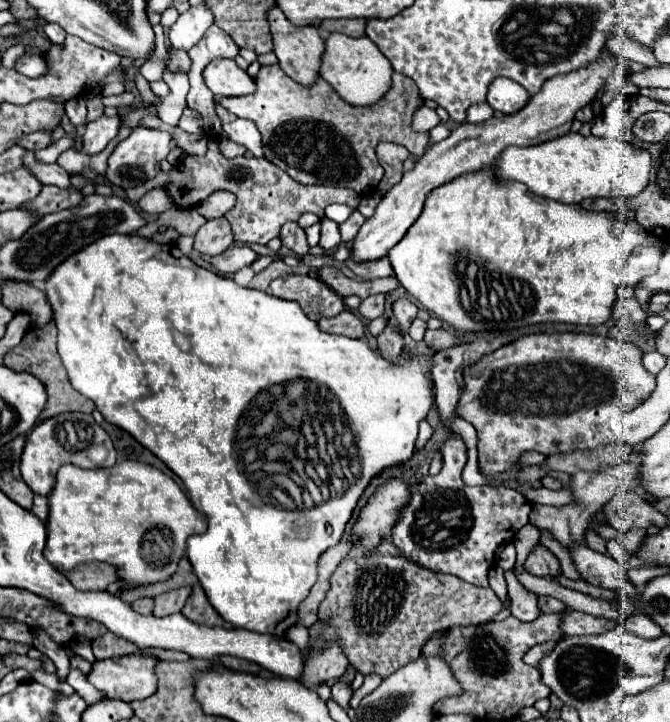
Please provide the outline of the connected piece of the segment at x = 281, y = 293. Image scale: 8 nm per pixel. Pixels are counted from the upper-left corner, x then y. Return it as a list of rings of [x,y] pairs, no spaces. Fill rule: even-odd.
[[[310,275],[278,277],[270,285],[270,293],[280,299],[298,301],[302,311],[312,317],[312,321],[320,321],[322,317],[336,317],[344,311],[342,297],[320,279]]]

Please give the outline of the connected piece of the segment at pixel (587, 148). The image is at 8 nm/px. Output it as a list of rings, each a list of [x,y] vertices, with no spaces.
[[[566,133],[532,147],[508,147],[496,167],[502,179],[520,181],[540,197],[576,205],[588,197],[634,197],[644,191],[650,175],[650,155],[622,139]]]

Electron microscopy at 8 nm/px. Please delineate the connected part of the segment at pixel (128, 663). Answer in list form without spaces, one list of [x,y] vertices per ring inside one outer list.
[[[142,651],[118,659],[96,661],[88,681],[108,697],[132,703],[136,699],[146,699],[156,691],[156,663],[158,659],[152,653]]]

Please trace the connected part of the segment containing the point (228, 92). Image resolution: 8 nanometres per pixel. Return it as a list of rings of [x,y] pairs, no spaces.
[[[214,59],[204,69],[204,81],[214,95],[240,97],[256,91],[254,81],[232,59]]]

